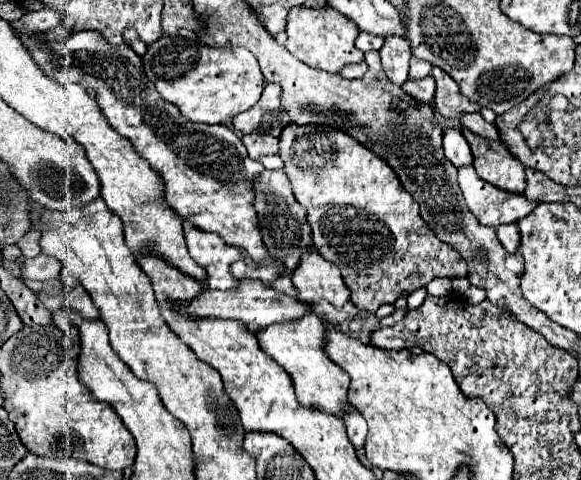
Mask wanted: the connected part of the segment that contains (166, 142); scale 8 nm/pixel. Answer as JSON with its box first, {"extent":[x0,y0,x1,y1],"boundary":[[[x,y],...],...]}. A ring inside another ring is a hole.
{"extent":[18,32,284,282],"boundary":[[[78,32],[56,44],[36,44],[36,34],[18,36],[48,76],[58,78],[64,66],[78,66],[82,70],[82,86],[96,90],[98,106],[104,118],[112,122],[114,130],[132,142],[136,152],[148,160],[156,174],[160,174],[164,182],[164,198],[182,220],[190,222],[198,230],[218,234],[224,242],[246,250],[250,258],[260,264],[256,268],[246,266],[244,260],[232,264],[232,274],[236,278],[258,278],[262,282],[272,282],[284,272],[282,266],[272,264],[274,260],[268,258],[252,206],[254,194],[250,188],[252,180],[264,168],[282,168],[278,138],[256,132],[246,134],[240,140],[240,136],[224,124],[210,126],[184,120],[172,102],[158,98],[158,90],[142,70],[140,56],[130,46],[110,46],[104,38],[100,38],[100,34]],[[244,146],[254,160],[248,158]]]}

